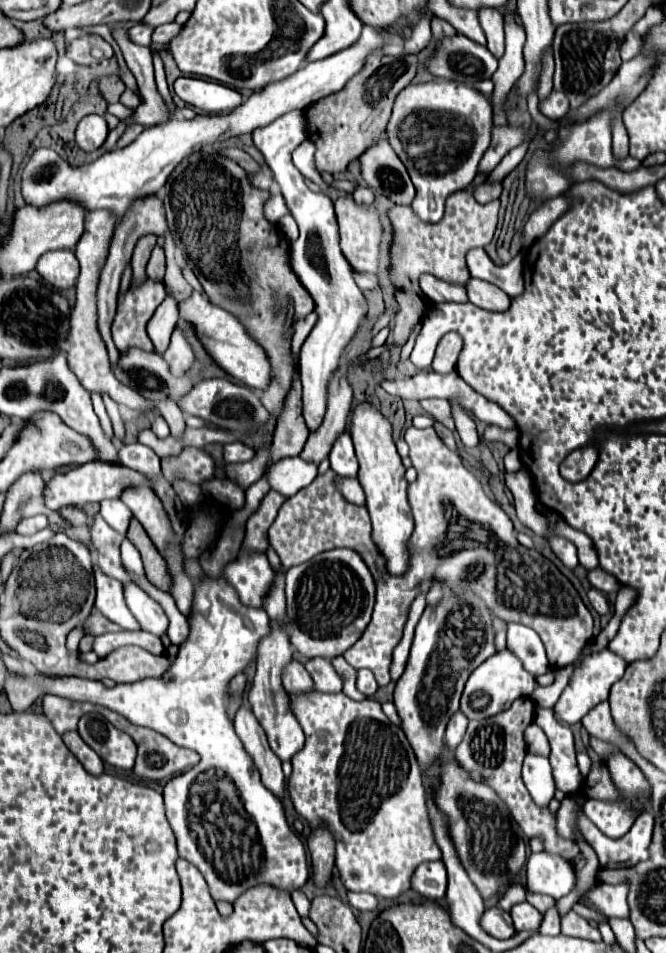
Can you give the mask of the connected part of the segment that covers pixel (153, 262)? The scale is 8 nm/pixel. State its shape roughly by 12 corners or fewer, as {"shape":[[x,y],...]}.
{"shape":[[154,246],[146,274],[164,282],[164,248]]}

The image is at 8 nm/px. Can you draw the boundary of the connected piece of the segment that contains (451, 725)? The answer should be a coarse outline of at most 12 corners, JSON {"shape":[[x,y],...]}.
{"shape":[[460,710],[450,718],[444,736],[446,746],[456,750],[466,732],[468,718]]}

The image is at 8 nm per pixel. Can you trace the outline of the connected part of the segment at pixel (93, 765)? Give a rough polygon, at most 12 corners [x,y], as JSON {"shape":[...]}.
{"shape":[[76,732],[62,736],[90,774],[104,774],[104,762]]}

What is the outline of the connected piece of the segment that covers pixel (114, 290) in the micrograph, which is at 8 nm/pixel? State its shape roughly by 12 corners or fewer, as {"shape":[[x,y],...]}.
{"shape":[[158,196],[136,202],[116,226],[104,262],[98,330],[116,366],[112,320],[120,278],[134,244],[146,234],[164,234]]}

